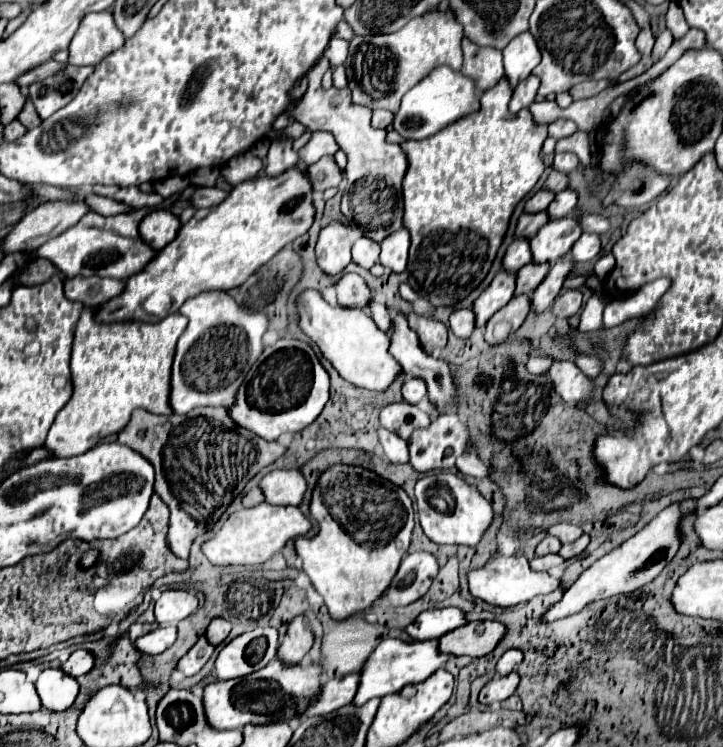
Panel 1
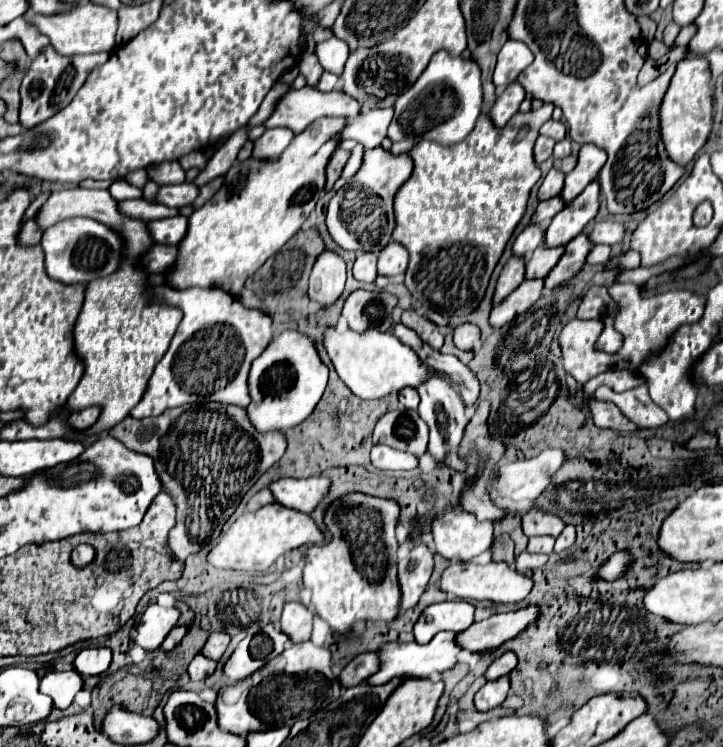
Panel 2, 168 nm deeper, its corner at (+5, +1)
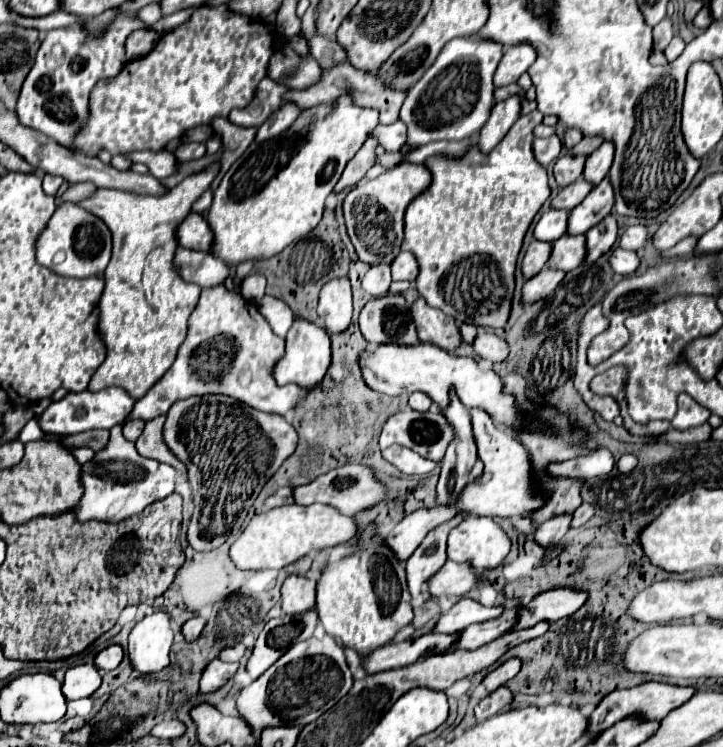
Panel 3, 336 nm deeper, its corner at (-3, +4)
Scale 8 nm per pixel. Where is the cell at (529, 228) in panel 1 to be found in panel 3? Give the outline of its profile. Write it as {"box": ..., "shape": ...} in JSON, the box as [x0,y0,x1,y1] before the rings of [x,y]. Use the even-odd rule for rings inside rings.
{"box":[551,179,593,211],"shape":[[[579,179],[579,181],[575,181],[575,183],[563,187],[563,189],[557,193],[557,197],[553,199],[551,207],[553,207],[553,209],[567,209],[567,211],[571,211],[573,207],[577,207],[577,205],[587,197],[587,193],[589,193],[591,189],[593,189],[591,183],[587,183],[585,179]]]}

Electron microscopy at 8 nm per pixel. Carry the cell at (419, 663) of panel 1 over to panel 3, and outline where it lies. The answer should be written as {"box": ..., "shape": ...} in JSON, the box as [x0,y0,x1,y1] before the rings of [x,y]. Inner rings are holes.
{"box":[451,603,523,651],"shape":[[[519,603],[517,607],[513,609],[505,609],[501,617],[493,619],[493,621],[485,621],[485,623],[475,623],[475,625],[469,625],[459,641],[451,647],[451,651],[455,649],[477,649],[485,643],[491,643],[493,639],[505,635],[507,631],[513,629],[513,625],[517,623],[517,617],[519,617],[519,609],[523,607],[523,603]]]}

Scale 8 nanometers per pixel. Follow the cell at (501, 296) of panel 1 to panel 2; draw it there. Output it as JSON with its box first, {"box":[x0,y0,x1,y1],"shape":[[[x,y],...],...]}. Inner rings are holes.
{"box":[493,258,525,306],"shape":[[[511,258],[503,270],[501,270],[501,276],[497,280],[497,286],[495,286],[495,294],[493,294],[493,306],[501,304],[521,282],[523,282],[523,274],[525,274],[525,264],[523,264],[523,258]]]}

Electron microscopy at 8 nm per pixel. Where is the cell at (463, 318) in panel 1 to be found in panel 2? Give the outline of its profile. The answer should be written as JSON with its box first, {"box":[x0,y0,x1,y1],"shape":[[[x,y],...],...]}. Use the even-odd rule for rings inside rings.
{"box":[453,322,479,350],"shape":[[[463,322],[459,326],[455,326],[455,332],[453,332],[453,342],[457,348],[461,350],[469,350],[473,348],[475,340],[479,338],[479,328],[475,324],[469,324],[469,322]]]}

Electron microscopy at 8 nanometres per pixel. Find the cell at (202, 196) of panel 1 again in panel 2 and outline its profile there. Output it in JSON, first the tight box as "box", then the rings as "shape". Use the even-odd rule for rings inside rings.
{"box":[157,182,199,208],"shape":[[[187,182],[175,186],[169,184],[169,186],[161,186],[157,194],[157,202],[165,206],[181,208],[181,206],[191,206],[197,196],[199,196],[199,186],[195,184],[187,184]]]}

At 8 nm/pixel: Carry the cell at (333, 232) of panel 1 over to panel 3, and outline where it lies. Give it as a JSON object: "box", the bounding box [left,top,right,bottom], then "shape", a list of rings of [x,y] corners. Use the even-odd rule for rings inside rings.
{"box":[317,279,353,335],"shape":[[[333,279],[327,285],[323,285],[317,313],[329,335],[347,331],[353,315],[349,279]]]}

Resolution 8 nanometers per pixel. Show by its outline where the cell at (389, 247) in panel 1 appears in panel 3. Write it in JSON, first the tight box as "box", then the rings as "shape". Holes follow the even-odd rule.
{"box":[391,251,419,281],"shape":[[[401,251],[397,259],[391,263],[391,271],[393,271],[393,281],[415,281],[419,267],[411,253]]]}

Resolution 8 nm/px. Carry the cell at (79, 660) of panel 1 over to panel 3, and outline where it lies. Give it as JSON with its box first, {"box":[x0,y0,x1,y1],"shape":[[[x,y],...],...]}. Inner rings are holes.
{"box":[95,645,123,671],"shape":[[[109,645],[109,647],[105,647],[103,651],[97,653],[95,665],[99,669],[103,669],[103,671],[111,671],[111,669],[115,669],[121,663],[121,659],[123,659],[121,645]]]}

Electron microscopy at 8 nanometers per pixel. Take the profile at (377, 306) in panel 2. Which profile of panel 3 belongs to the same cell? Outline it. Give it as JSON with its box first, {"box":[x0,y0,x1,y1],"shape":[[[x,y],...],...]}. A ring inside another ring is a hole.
{"box":[359,295,419,345],"shape":[[[401,295],[371,299],[359,315],[359,327],[369,343],[415,345],[419,341],[409,305]]]}

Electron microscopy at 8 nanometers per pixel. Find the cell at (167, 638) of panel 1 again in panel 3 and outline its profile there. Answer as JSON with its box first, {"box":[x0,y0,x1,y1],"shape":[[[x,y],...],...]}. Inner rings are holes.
{"box":[183,617,205,641],"shape":[[[193,617],[193,619],[189,619],[185,625],[183,625],[183,635],[185,635],[185,639],[187,641],[195,641],[199,635],[201,635],[201,631],[203,631],[203,627],[205,627],[205,617]]]}

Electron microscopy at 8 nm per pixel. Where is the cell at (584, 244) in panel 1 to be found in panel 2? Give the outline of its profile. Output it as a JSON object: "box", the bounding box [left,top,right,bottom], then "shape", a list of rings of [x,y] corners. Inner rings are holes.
{"box":[587,244,611,264],"shape":[[[595,244],[593,250],[589,252],[587,264],[605,264],[609,260],[609,252],[611,248],[607,244]]]}

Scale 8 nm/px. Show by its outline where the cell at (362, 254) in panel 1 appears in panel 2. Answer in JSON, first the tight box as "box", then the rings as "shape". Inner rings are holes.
{"box":[353,250,377,282],"shape":[[[357,250],[357,260],[353,264],[353,276],[361,282],[373,282],[377,276],[377,258],[375,254]]]}

